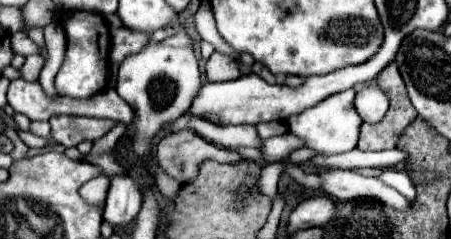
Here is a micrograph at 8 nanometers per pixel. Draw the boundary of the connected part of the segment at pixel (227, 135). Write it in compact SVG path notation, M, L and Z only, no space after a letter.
M183 114L175 122L171 122L169 128L171 130L189 128L189 130L197 132L199 136L203 136L205 140L209 140L217 146L231 148L231 150L239 148L239 146L249 146L249 148L261 150L261 138L259 138L255 126L221 126L221 124L209 122L207 118L201 118L201 116Z

